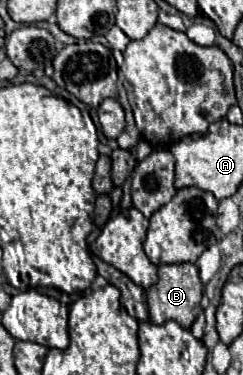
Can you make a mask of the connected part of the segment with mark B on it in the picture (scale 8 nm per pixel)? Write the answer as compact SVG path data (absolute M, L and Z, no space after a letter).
M193 263L181 265L161 265L159 281L147 289L147 305L149 305L149 321L155 325L163 325L165 321L177 321L181 327L189 329L197 319L197 303L203 297L203 283L199 279L199 271Z

